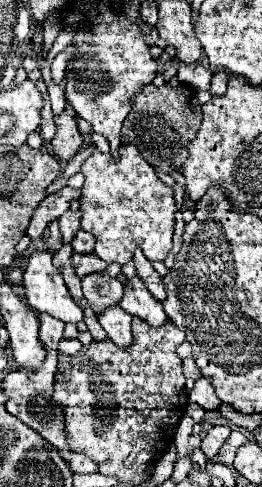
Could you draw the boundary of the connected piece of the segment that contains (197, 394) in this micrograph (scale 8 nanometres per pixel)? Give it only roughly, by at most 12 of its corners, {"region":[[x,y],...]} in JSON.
{"region":[[196,380],[188,390],[188,402],[204,410],[218,410],[222,400],[210,380]]}

